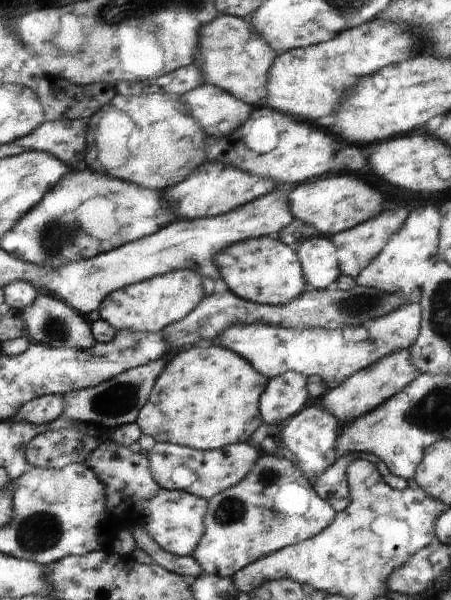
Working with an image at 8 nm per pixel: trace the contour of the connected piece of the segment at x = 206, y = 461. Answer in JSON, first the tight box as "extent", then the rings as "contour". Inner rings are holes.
{"extent":[149,442,258,501],"contour":[[[158,442],[153,445],[149,455],[149,463],[161,489],[186,491],[199,495],[207,501],[210,498],[238,485],[250,474],[258,462],[257,450],[249,443],[233,443],[221,450],[204,451],[173,443]]]}

